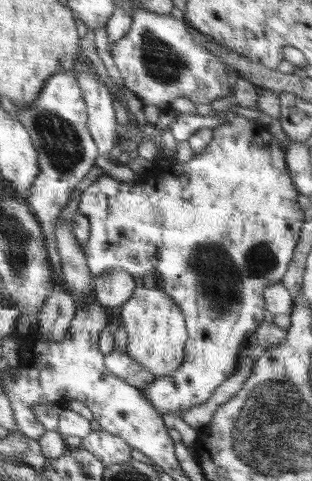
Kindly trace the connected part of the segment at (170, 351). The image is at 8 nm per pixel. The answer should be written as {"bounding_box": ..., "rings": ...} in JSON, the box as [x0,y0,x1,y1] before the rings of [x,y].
{"bounding_box":[120,285,186,377],"rings":[[[136,285],[132,295],[121,305],[120,317],[127,332],[127,355],[142,364],[146,372],[160,377],[172,374],[182,364],[186,345],[185,317],[170,294],[160,288]]]}

